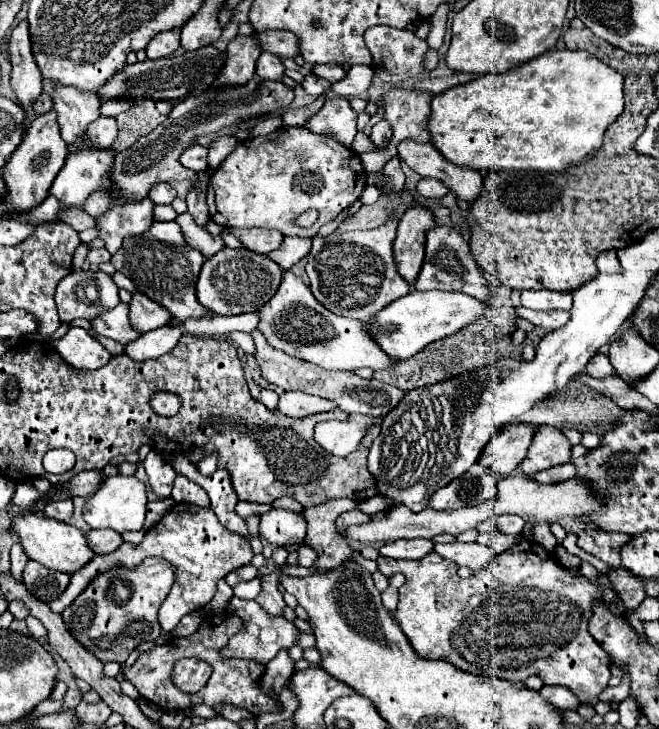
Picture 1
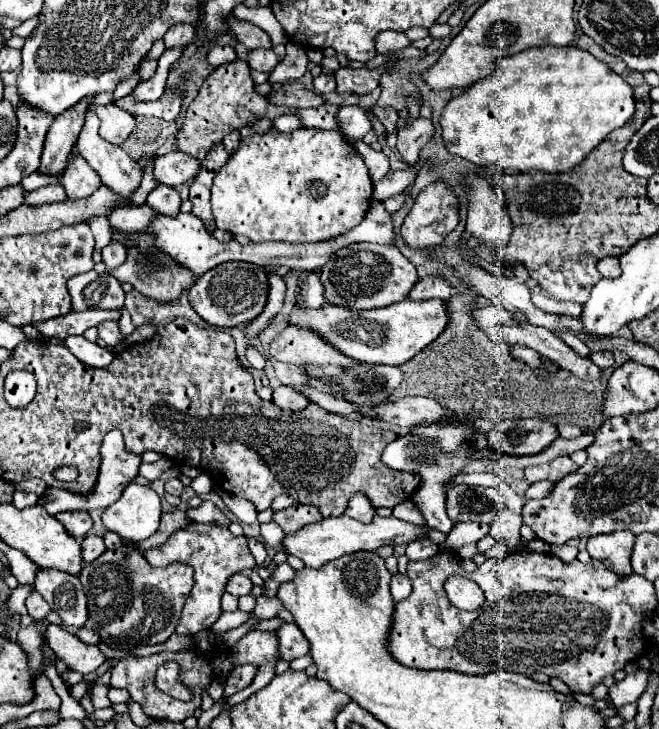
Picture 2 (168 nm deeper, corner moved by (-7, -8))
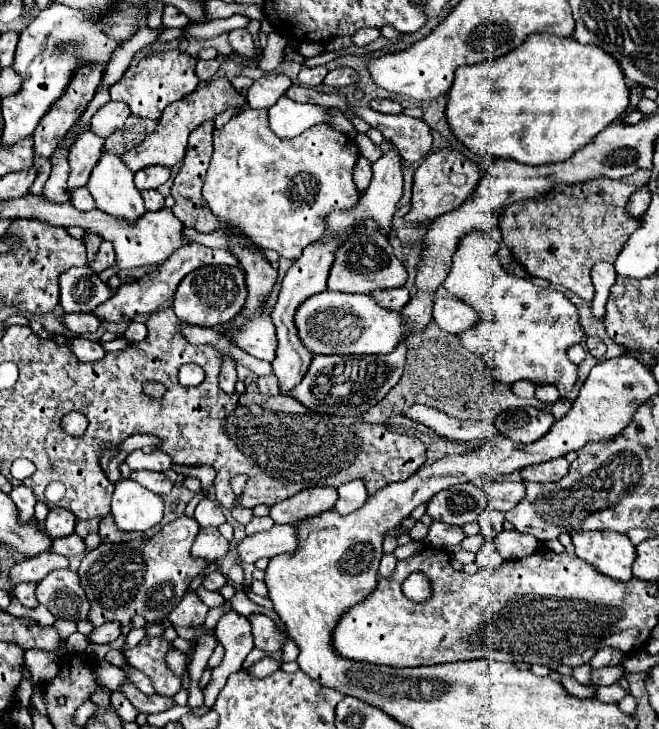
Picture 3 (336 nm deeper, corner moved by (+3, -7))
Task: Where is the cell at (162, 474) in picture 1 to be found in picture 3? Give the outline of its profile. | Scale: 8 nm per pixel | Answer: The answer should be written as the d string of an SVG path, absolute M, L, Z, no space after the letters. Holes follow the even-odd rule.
M136 470L136 472L132 472L132 480L136 480L146 490L152 490L154 494L160 494L160 496L170 494L170 490L172 490L172 482L168 480L168 476L164 472Z

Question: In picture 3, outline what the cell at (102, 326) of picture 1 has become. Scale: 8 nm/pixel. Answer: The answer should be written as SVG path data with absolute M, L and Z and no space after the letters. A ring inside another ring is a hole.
M64 314L64 326L74 334L92 334L100 328L100 322L94 314Z

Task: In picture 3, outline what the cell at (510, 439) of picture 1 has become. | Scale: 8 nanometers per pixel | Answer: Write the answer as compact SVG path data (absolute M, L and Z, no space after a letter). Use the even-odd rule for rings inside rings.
M524 406L502 412L494 420L498 434L510 438L516 444L532 444L548 434L554 424L554 416L548 410Z

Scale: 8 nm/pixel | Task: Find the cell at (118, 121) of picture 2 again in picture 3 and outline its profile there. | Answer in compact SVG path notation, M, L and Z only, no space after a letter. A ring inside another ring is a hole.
M108 102L102 108L98 108L96 114L92 116L90 132L94 132L100 138L108 138L114 130L124 126L128 116L130 116L130 110L124 102Z

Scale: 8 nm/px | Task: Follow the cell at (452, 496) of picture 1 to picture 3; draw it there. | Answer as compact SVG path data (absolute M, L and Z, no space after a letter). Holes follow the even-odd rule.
M466 482L438 492L428 502L426 512L434 520L454 524L454 526L464 526L468 522L476 522L478 516L488 506L490 502L486 502L486 494L482 494L482 486Z

